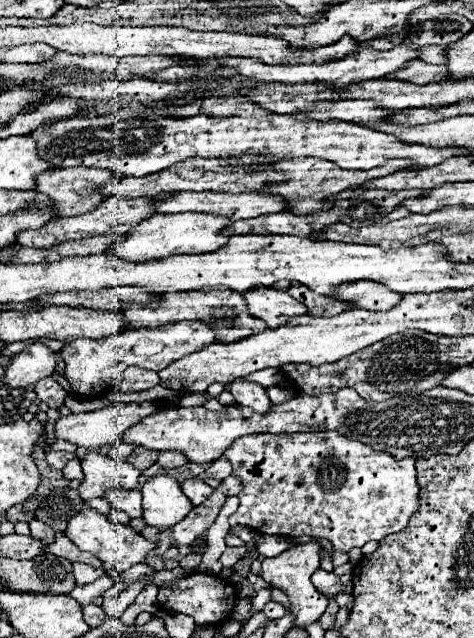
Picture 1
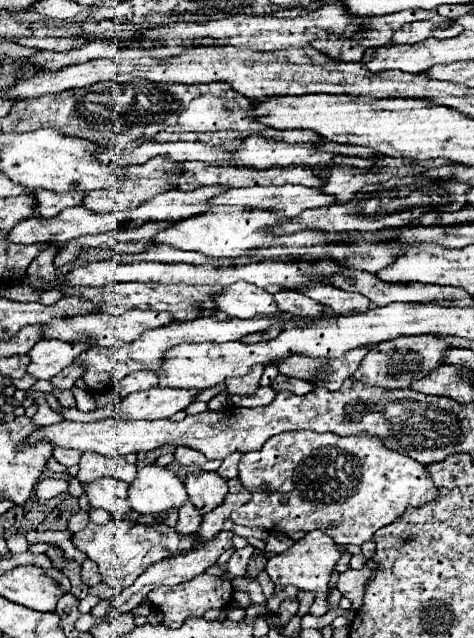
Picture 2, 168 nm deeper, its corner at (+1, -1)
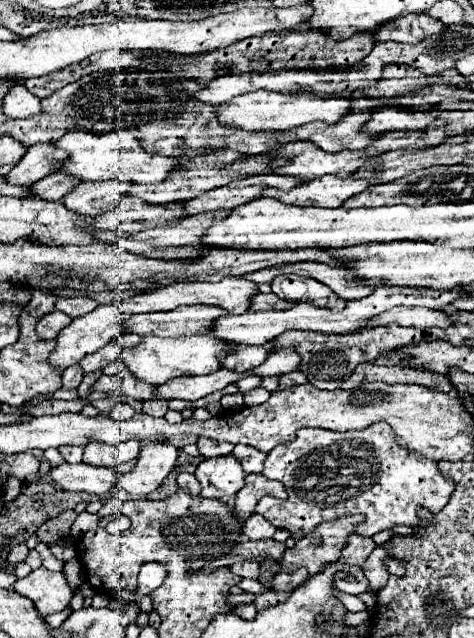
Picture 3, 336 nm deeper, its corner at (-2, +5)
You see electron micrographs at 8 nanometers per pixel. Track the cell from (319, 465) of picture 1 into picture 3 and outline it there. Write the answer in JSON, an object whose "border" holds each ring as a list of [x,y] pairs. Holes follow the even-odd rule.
{"border":[[[387,422],[351,432],[303,428],[293,442],[269,452],[261,474],[279,480],[289,498],[277,500],[265,496],[255,508],[257,514],[265,516],[275,528],[291,534],[309,534],[319,524],[349,514],[367,516],[367,520],[357,526],[357,534],[361,536],[373,536],[395,526],[417,528],[421,524],[417,516],[419,508],[437,514],[453,494],[451,478],[439,474],[437,462],[399,446]]]}

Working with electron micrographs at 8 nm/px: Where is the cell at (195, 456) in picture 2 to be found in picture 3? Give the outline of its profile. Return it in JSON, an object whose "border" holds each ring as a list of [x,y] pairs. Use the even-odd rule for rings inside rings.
{"border":[[[199,438],[197,442],[199,450],[201,450],[201,456],[203,458],[217,458],[217,456],[227,456],[233,452],[233,444],[227,444],[227,442],[211,442],[209,438]]]}

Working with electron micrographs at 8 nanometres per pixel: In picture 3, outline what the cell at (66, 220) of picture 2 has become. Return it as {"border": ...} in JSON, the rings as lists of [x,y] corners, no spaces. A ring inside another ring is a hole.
{"border":[[[125,196],[119,200],[117,208],[109,210],[103,216],[97,216],[91,228],[95,230],[123,230],[127,234],[135,234],[145,230],[147,226],[157,226],[165,222],[183,220],[185,210],[181,204],[169,204],[169,206],[155,206],[147,204],[141,198]]]}

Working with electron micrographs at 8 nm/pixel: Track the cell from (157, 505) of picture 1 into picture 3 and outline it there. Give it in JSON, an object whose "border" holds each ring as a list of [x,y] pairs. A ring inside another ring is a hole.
{"border":[[[167,442],[141,448],[135,468],[119,474],[119,486],[135,496],[147,496],[157,490],[171,470],[177,468],[177,448]]]}

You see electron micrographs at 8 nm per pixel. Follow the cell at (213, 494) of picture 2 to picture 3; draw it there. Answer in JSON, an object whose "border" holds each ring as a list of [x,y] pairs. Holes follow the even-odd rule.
{"border":[[[233,454],[203,460],[197,466],[195,476],[203,488],[201,496],[217,500],[227,500],[235,496],[245,482],[245,472]]]}

